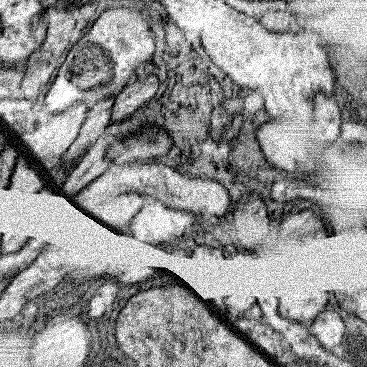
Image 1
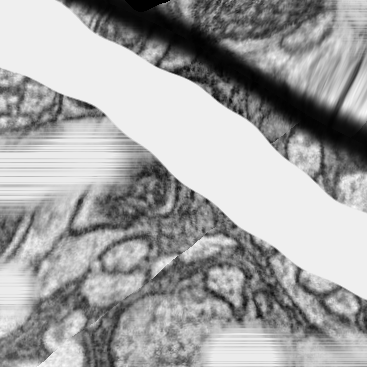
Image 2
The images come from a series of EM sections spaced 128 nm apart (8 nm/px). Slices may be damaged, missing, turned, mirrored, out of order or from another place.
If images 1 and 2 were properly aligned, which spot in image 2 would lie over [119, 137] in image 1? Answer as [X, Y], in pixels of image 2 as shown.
[105, 189]

